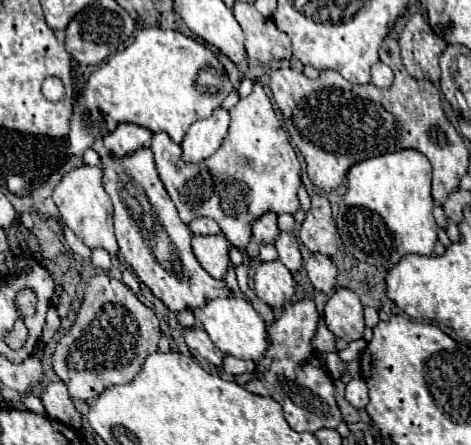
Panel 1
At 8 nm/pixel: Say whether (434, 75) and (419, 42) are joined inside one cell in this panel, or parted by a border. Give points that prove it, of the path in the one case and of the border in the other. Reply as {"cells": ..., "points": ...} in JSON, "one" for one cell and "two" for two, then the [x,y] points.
{"cells":"one","points":[[426,66]]}

